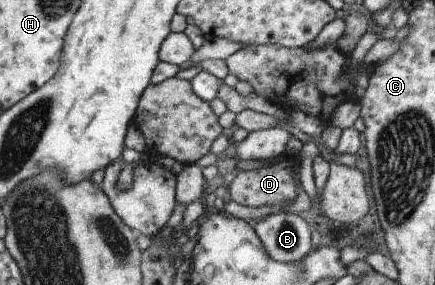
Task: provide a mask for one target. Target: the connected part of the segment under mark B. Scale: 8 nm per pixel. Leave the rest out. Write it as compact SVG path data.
M272 211L252 225L267 255L277 263L291 265L312 249L309 226L299 214Z

